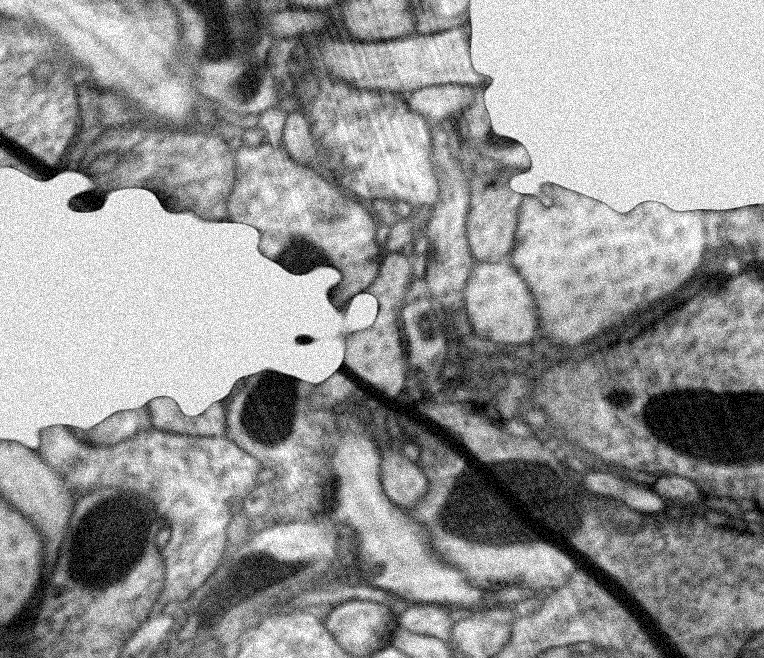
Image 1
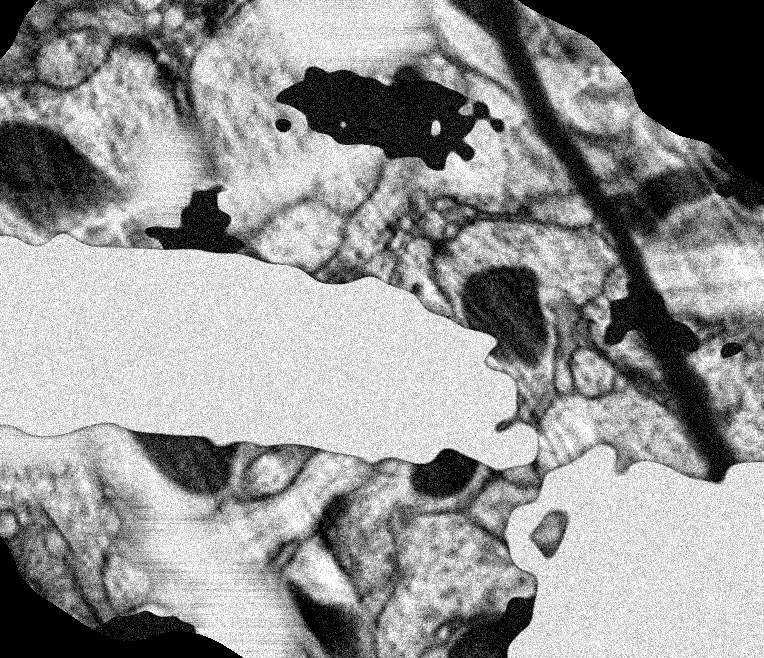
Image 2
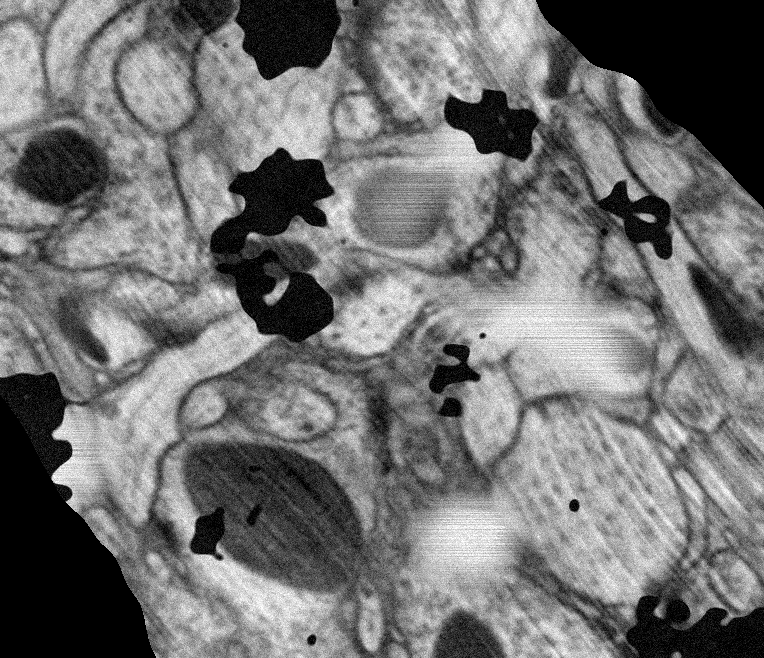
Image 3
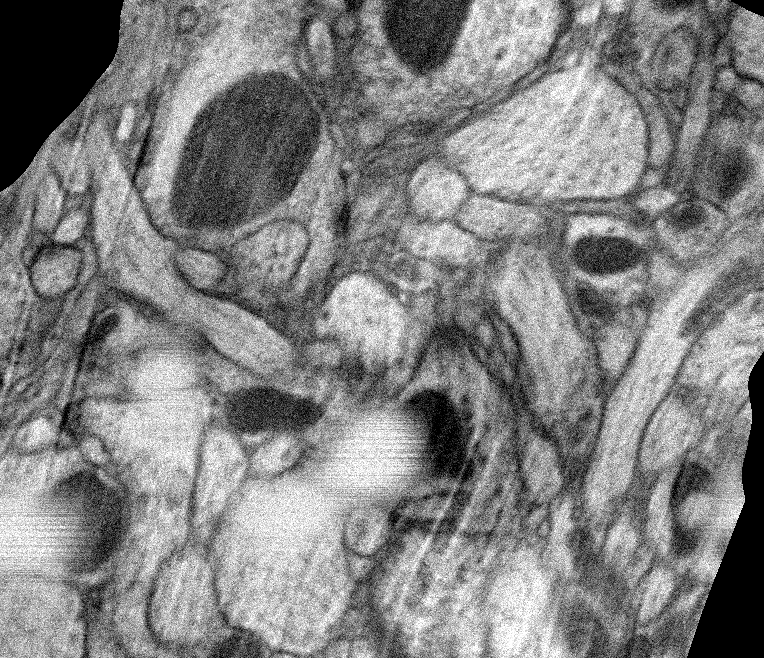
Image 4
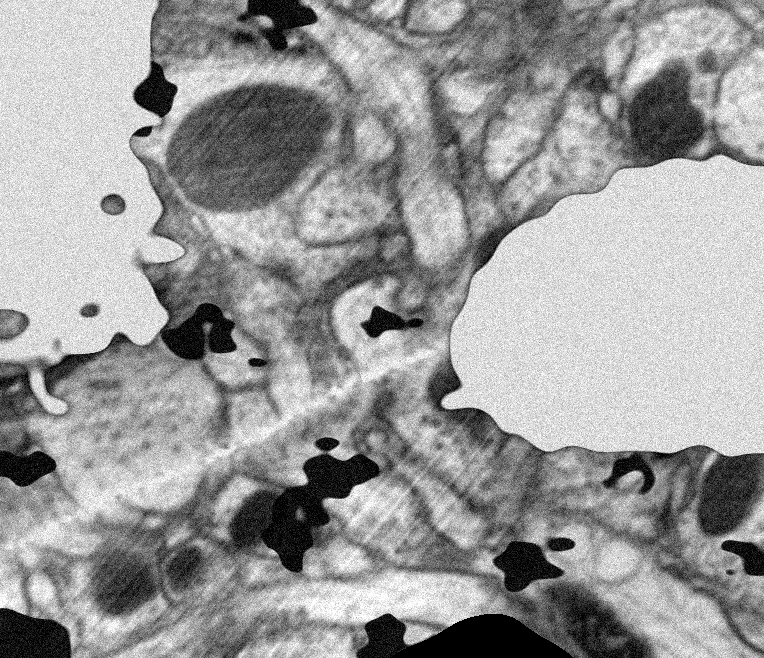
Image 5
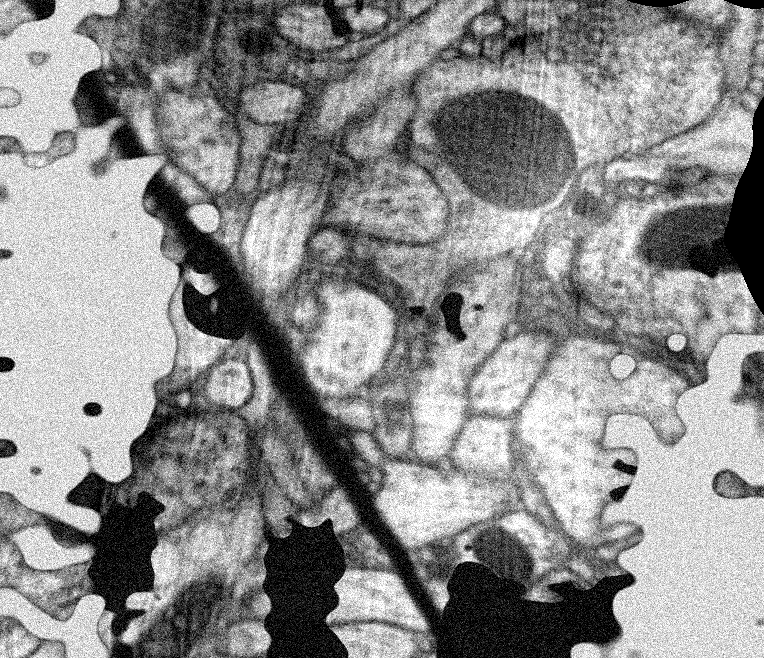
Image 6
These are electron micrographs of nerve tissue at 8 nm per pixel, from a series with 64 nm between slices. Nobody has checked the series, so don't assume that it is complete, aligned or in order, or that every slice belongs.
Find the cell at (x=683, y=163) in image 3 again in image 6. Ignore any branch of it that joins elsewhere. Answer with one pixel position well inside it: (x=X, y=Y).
(x=365, y=652)

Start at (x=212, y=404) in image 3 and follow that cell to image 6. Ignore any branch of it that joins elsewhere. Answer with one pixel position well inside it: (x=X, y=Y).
(x=368, y=139)

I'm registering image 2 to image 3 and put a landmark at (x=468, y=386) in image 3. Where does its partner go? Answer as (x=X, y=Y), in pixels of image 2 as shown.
(x=317, y=258)

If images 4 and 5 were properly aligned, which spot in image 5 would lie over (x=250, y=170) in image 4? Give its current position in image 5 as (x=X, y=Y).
(x=262, y=158)

